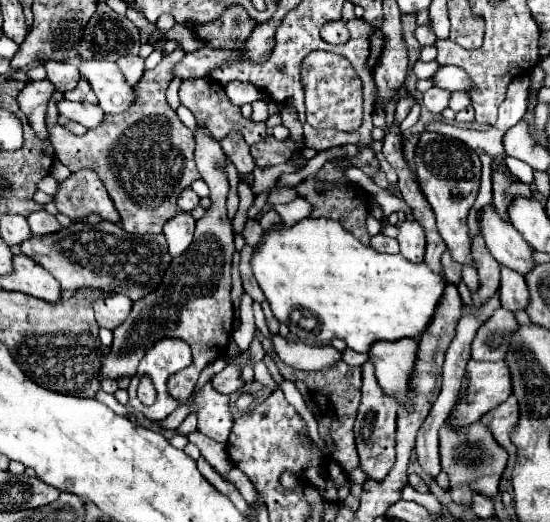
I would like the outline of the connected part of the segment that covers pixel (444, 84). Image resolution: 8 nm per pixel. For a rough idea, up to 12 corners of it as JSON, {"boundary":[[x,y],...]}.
{"boundary":[[445,65],[433,77],[435,85],[469,93],[475,89],[467,73]]}

